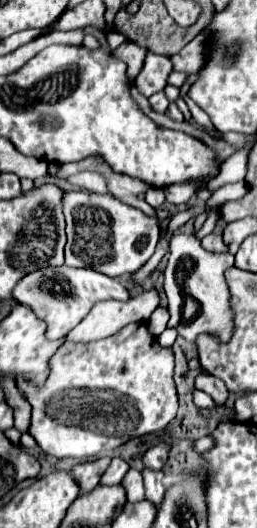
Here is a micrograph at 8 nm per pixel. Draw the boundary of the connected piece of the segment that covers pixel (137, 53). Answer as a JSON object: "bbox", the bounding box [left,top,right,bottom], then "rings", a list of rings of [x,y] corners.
{"bbox":[112,41,147,81],"rings":[[[126,41],[112,52],[113,57],[127,64],[127,79],[135,81],[143,67],[147,50],[139,47],[135,43]]]}

